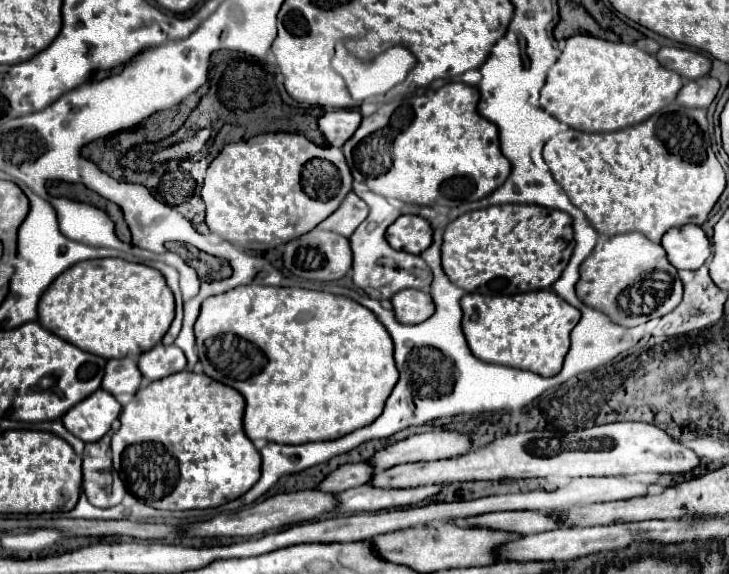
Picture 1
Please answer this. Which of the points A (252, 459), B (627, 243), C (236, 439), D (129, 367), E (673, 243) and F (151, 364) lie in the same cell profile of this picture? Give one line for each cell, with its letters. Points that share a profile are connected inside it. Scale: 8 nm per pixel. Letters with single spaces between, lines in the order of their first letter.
A C
B
D
E
F

